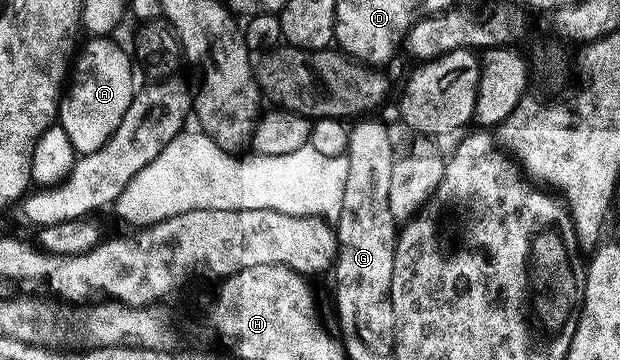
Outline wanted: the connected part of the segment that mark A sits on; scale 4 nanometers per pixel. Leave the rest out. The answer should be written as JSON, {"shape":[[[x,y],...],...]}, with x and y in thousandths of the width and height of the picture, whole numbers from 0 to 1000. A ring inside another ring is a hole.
{"shape":[[[155,100],[142,114],[134,150],[131,136],[119,161],[118,200],[100,261],[92,328],[92,344],[105,364],[105,375],[111,375],[111,397],[118,397],[127,431],[156,419],[176,389],[182,364],[195,353],[195,331],[202,331],[202,308],[208,308],[221,256],[213,156],[171,100]]]}

